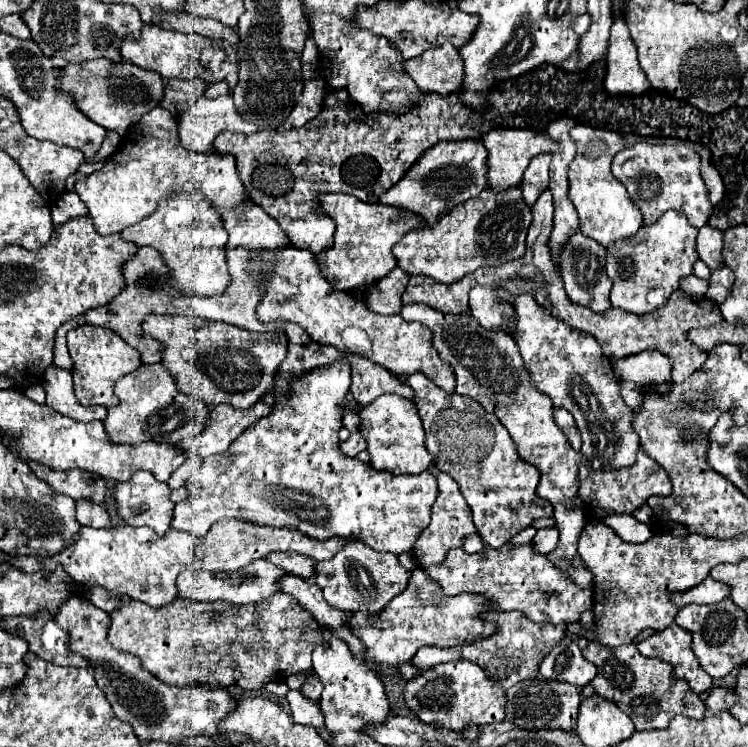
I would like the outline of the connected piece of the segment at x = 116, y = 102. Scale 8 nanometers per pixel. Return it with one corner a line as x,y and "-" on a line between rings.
101,58
65,66
59,90
71,92
81,112
85,112
85,116
89,116
95,124
125,136
143,118
143,114
159,106
163,98
163,78
157,76
157,72
135,68
125,60
111,64
109,60

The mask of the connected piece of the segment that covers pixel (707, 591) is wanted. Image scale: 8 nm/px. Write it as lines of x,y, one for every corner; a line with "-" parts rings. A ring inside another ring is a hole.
707,578
697,588
683,592
681,596
673,596
673,602
677,604
677,608
683,608
691,602
715,604
715,602
721,602
721,598
727,598
727,596
729,596
729,588
725,588
721,582
717,582
713,578

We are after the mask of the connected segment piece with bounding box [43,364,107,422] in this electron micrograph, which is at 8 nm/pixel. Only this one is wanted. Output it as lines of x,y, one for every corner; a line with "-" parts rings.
51,364
51,368
45,370
43,378
45,378
43,388
47,392
47,406
51,406
53,410
57,410
65,416
71,416
75,420
83,420
83,422
105,420
107,408
103,408
103,406
85,408
77,402
70,371
65,371
63,368

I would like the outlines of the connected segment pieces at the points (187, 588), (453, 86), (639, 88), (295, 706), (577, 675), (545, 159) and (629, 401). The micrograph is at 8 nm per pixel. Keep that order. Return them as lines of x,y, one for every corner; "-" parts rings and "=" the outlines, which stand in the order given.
265,558
253,560
251,564
247,564
245,568
239,568
235,572
227,574
219,574
219,572
207,572
207,570
199,570
199,572
183,572
177,578
177,588
179,594
183,598
189,600
197,600
197,602
215,602
215,600
225,600
231,604
257,604
261,600
271,598
275,592
279,592
279,580
285,576
285,570
277,568
275,564
271,564
=
451,44
431,48
421,56
405,60
403,68
423,92
435,92
441,96
457,92
463,84
465,74
463,58
=
617,16
611,26
605,88
611,96
643,96
651,88
637,62
637,48
621,16
=
289,690
285,698
291,706
291,716
297,724
309,724
317,730
325,726
324,716
321,716
321,710
317,708
317,704
307,700
299,690
=
575,642
557,644
541,662
539,672
547,680
559,680
573,684
577,688
587,686
595,676
597,668
589,660
583,658
579,646
=
549,154
535,156
523,174
521,190
523,190
523,200
529,206
533,206
537,196
541,196
541,192
547,190
549,186
549,162
551,162
=
630,381
621,382
620,392
623,400
625,400
625,404
627,404
629,408
633,408
633,412
637,412
637,408
641,408
641,404
643,404
643,394
641,394
641,390
637,388
637,384

